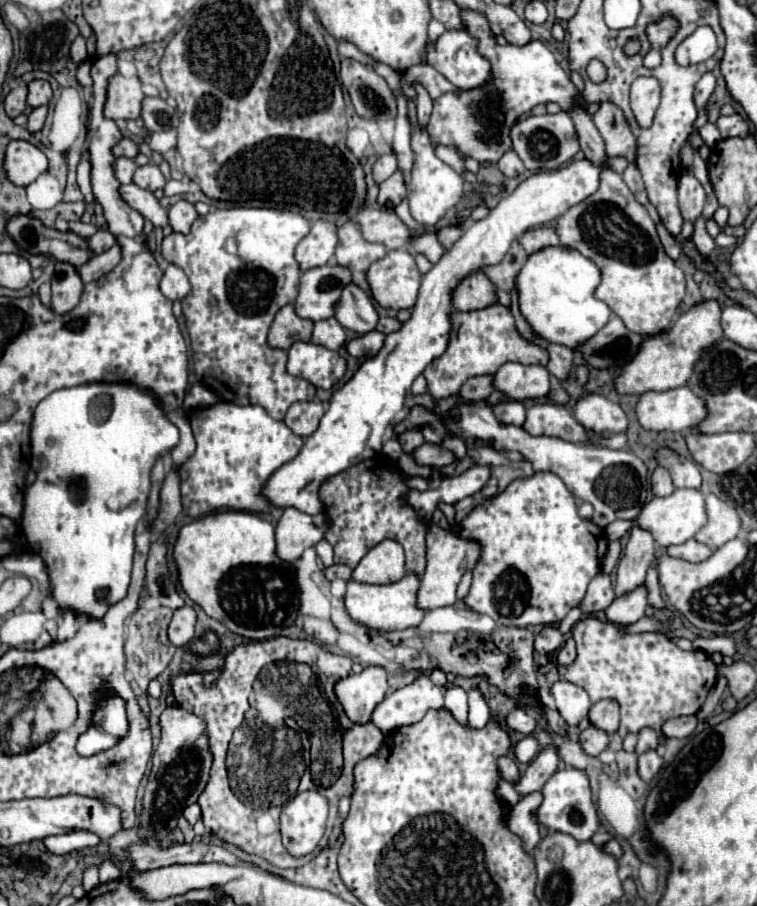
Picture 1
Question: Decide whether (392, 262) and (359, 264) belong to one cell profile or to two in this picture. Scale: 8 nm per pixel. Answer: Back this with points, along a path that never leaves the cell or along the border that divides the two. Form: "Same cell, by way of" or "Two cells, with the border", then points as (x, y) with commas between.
Two cells, with the border (388, 250), (385, 257), (375, 261), (369, 267), (367, 281), (378, 304), (383, 308), (391, 308), (398, 312)

